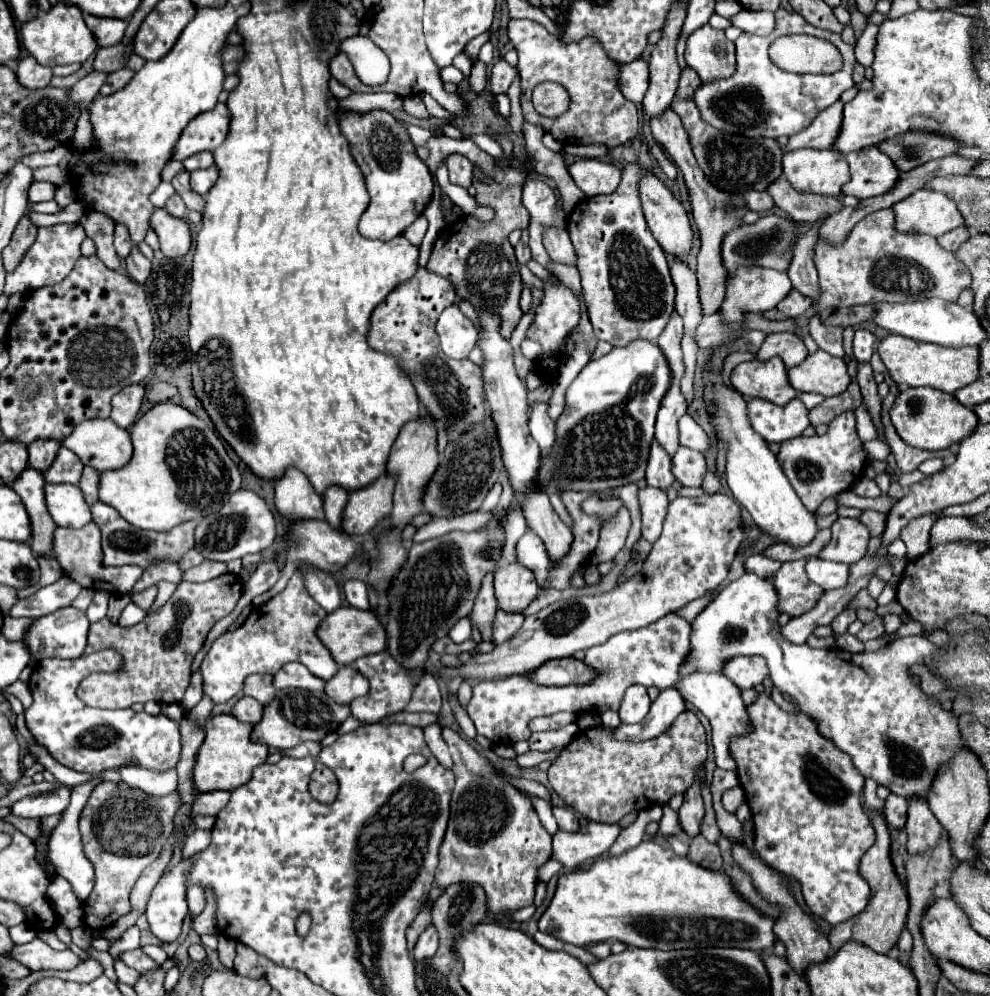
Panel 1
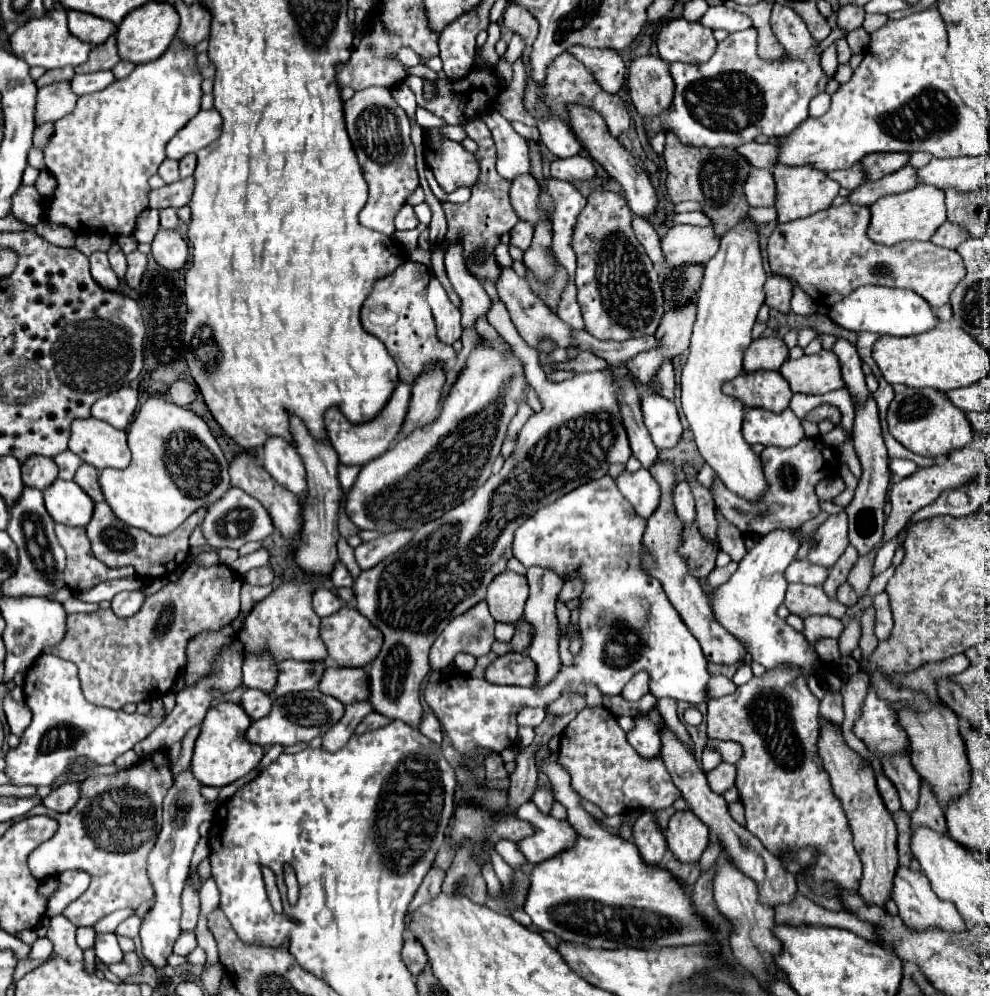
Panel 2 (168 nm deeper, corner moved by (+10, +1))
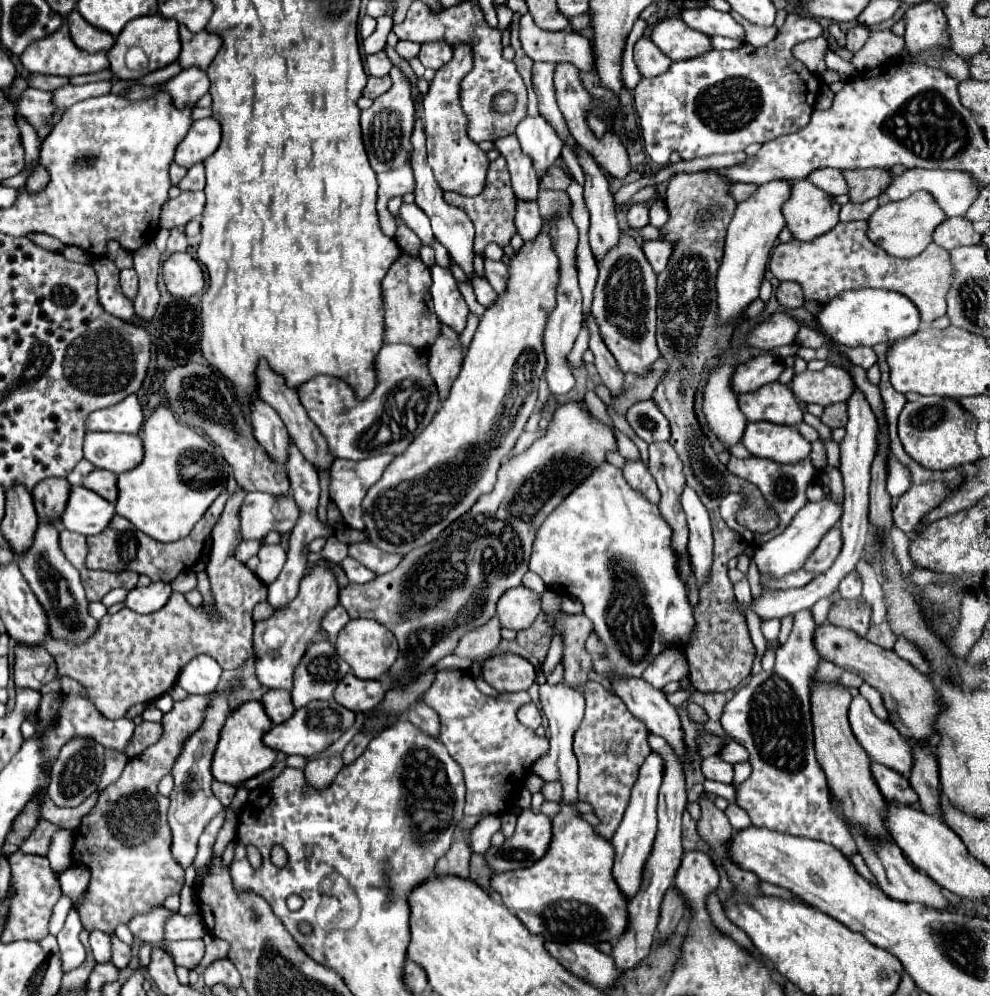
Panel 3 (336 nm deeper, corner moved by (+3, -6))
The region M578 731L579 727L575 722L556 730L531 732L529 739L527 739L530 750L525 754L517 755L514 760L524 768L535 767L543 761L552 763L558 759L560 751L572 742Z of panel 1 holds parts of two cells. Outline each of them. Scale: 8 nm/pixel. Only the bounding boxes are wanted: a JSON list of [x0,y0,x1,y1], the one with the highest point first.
[[527,723,579,752],[514,749,562,767]]

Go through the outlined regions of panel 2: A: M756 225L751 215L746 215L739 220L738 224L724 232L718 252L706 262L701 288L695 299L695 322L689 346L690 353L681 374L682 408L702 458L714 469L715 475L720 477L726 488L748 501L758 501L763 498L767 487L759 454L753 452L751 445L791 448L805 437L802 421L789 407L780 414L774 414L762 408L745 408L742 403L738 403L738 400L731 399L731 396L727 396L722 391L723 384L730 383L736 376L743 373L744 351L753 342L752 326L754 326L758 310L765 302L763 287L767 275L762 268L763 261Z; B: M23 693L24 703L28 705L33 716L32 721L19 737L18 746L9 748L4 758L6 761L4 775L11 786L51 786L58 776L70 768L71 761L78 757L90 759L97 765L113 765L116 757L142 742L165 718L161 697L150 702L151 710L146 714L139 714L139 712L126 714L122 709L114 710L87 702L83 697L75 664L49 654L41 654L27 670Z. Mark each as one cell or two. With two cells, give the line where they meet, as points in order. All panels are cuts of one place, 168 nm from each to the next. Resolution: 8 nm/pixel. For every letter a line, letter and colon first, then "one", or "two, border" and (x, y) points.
A: two, border (745, 408), (740, 431), (742, 436), (751, 444)
B: one

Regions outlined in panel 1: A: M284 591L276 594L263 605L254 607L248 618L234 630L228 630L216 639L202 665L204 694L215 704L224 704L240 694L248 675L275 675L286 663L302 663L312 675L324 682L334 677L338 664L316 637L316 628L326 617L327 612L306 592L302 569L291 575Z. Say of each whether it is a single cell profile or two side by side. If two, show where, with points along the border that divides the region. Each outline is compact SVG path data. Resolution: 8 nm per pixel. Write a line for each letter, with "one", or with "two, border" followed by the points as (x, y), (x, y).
A: one

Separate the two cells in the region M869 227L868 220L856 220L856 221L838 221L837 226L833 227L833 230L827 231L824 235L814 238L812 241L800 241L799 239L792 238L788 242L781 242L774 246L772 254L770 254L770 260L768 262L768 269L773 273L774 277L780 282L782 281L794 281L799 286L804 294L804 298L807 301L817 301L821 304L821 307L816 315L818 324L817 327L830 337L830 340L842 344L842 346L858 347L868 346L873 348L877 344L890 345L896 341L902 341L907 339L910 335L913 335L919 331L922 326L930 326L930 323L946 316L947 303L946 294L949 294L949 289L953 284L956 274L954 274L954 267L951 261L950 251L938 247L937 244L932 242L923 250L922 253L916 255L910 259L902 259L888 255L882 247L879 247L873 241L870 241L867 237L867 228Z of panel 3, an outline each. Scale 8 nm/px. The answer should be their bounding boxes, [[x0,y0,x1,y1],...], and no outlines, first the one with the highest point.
[[768,220,956,326],[816,288,922,348]]

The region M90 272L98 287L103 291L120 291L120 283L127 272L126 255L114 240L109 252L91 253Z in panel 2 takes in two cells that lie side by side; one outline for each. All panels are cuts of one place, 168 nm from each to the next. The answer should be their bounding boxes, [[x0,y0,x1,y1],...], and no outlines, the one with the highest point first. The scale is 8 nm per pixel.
[[107,240,127,280],[89,252,121,291]]

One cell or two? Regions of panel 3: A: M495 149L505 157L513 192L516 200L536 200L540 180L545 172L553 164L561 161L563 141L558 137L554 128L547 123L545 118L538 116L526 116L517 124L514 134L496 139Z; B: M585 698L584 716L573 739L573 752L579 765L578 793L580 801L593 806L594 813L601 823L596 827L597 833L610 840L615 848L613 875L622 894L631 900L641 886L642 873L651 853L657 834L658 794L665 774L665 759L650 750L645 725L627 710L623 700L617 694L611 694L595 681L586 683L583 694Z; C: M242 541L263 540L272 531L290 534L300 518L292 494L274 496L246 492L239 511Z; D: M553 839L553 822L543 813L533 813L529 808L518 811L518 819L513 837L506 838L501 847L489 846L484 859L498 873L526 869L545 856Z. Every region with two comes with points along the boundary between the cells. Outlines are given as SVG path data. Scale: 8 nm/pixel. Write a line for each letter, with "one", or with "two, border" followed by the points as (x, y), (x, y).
A: two, border (514, 133), (520, 148), (529, 157), (536, 177), (539, 180)
B: two, border (650, 750), (637, 768), (637, 776), (632, 784), (629, 800), (610, 840)
C: one
D: one

